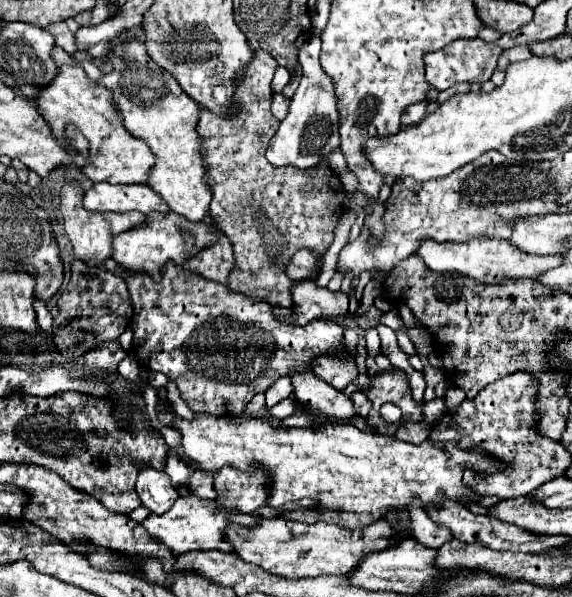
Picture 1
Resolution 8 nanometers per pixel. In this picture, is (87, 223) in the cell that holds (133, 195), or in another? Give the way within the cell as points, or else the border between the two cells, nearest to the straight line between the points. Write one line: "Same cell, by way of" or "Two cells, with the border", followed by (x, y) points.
Two cells, with the border (84, 192), (81, 205), (85, 210), (92, 213), (112, 212), (124, 214), (130, 211), (139, 211), (145, 214), (146, 217)

